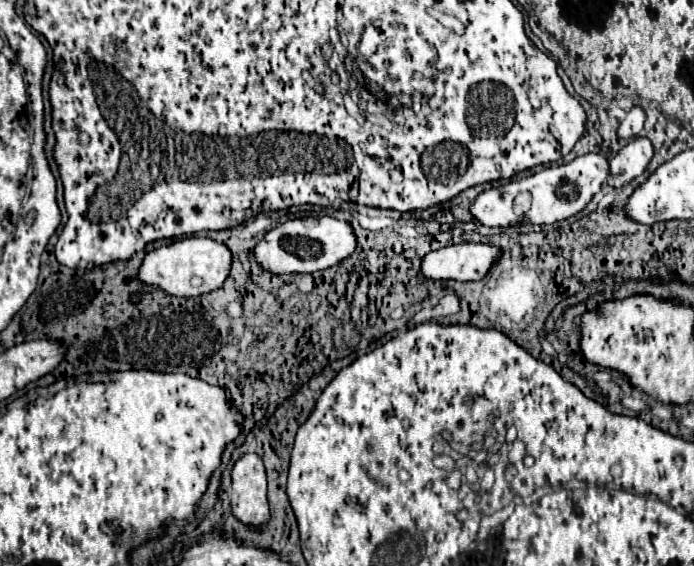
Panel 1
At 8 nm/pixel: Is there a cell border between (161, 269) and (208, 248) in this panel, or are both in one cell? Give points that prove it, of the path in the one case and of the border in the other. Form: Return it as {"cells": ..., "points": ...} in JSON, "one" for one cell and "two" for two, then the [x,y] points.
{"cells":"one","points":[[184,253]]}

